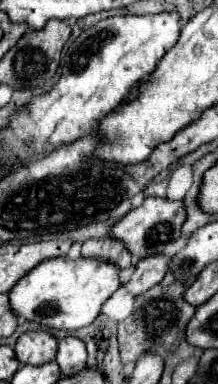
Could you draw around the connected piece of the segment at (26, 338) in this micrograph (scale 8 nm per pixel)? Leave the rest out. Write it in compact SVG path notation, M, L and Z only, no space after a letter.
M46 330L24 332L16 342L16 356L20 364L40 366L52 362L56 358L56 352L58 352L58 342Z

